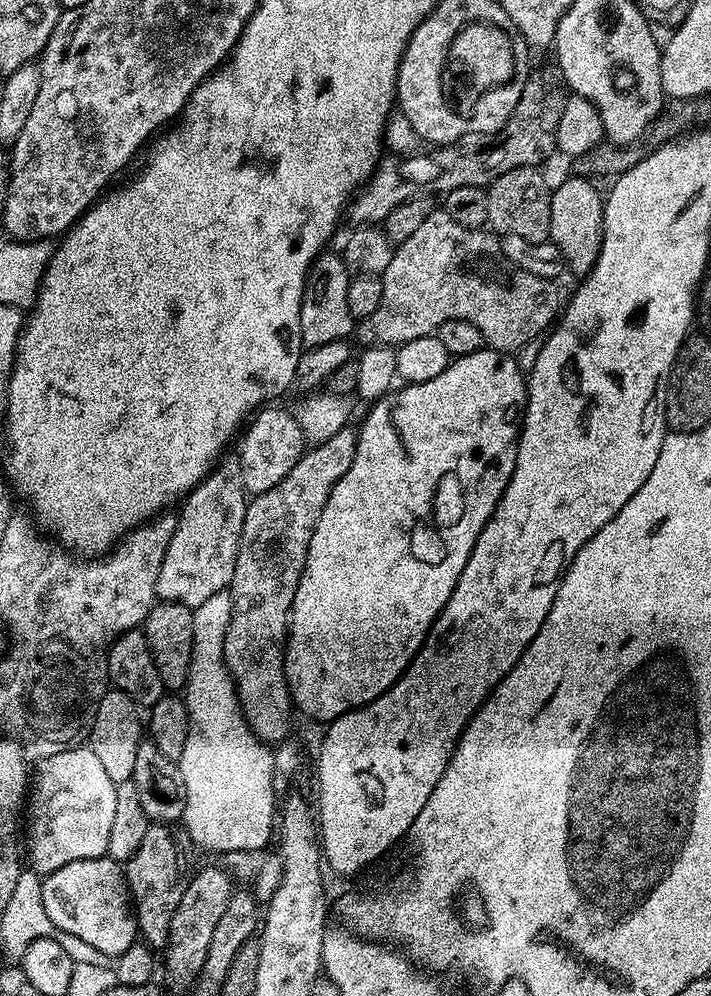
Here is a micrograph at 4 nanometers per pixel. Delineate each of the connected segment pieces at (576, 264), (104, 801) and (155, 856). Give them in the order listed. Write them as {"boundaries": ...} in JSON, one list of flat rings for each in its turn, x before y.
{"boundaries":[[[572,176,552,188,550,241,561,252,567,271,572,271,576,278,587,276,588,271,598,262,604,237,604,202,602,192,580,176]],[[88,746,66,748,43,757,37,764,30,788,32,821,26,824,26,860,32,863,31,871,45,878,67,863,97,859,107,853,117,785,110,782,106,769]],[[152,822,146,830,146,838,142,838,142,846,138,846,126,862,128,891,139,935,143,943,153,950,167,945,170,918,174,918,174,910,178,910,178,902,182,902,182,894,188,885,188,848,190,841,183,827]]]}

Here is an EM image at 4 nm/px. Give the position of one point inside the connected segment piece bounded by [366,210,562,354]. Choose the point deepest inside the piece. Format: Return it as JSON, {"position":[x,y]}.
{"position":[443,272]}

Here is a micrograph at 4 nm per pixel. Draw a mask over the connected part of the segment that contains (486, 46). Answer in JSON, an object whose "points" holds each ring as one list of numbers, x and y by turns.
{"points":[[467,24,454,38,443,72,443,90,449,104,462,114,469,113,491,88,509,83,516,74,511,35,493,24]]}

